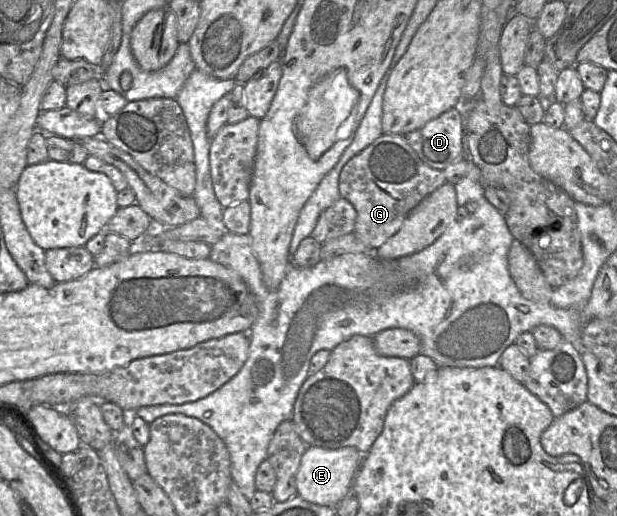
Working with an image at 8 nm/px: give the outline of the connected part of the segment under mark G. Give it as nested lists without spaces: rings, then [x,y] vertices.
[[[382,134],[352,157],[339,176],[339,192],[356,210],[353,233],[371,249],[377,249],[401,228],[408,214],[428,195],[446,182],[443,170],[431,168],[416,154],[404,135]]]

